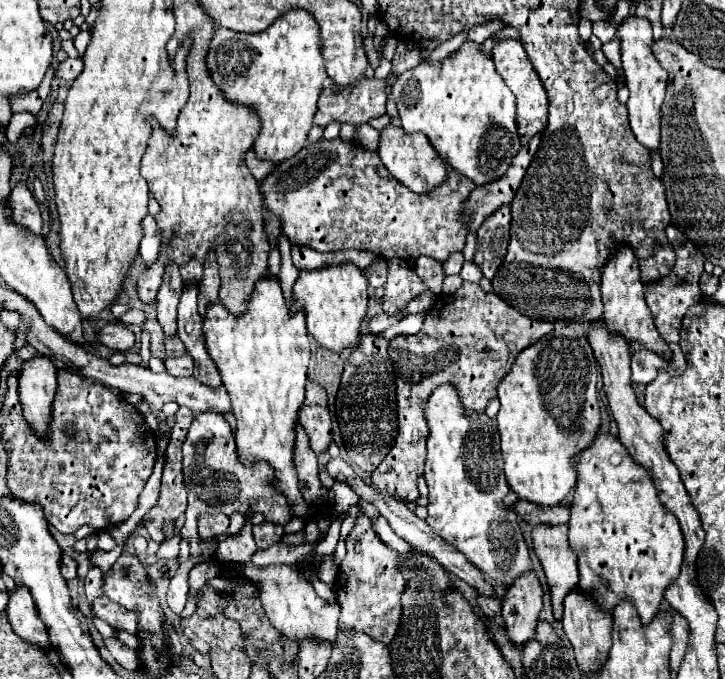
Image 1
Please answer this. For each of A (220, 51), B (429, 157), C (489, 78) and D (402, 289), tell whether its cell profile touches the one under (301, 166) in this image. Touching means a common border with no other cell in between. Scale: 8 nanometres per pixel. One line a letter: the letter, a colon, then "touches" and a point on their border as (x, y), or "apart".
A: touches (293, 155)
B: touches (406, 186)
C: touches (463, 177)
D: touches (396, 259)

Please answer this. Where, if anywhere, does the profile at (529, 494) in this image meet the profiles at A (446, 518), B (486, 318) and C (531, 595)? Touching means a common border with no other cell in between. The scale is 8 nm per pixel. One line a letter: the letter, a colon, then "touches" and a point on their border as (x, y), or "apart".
A: touches (501, 455)
B: touches (515, 359)
C: apart

